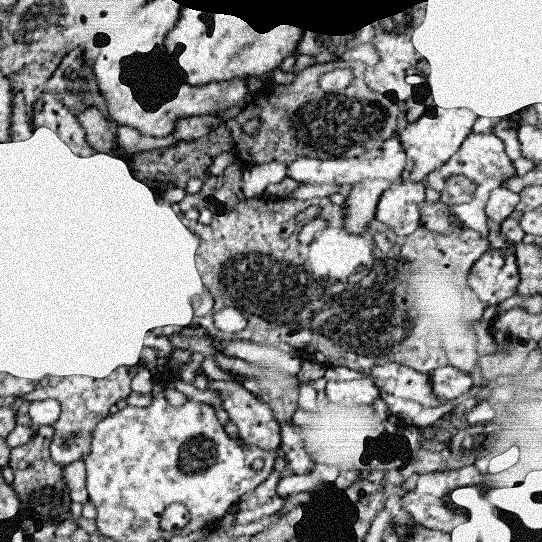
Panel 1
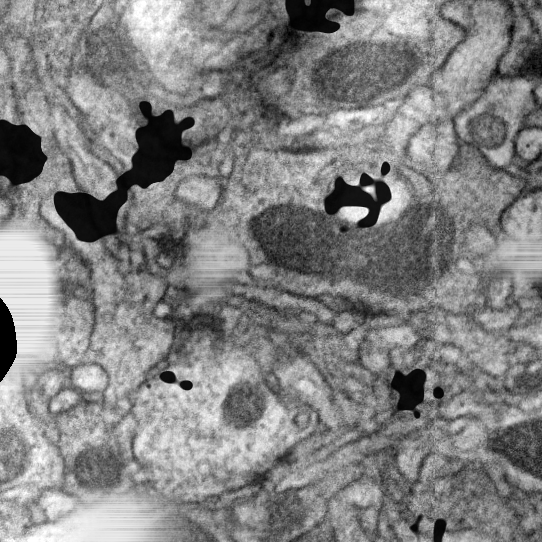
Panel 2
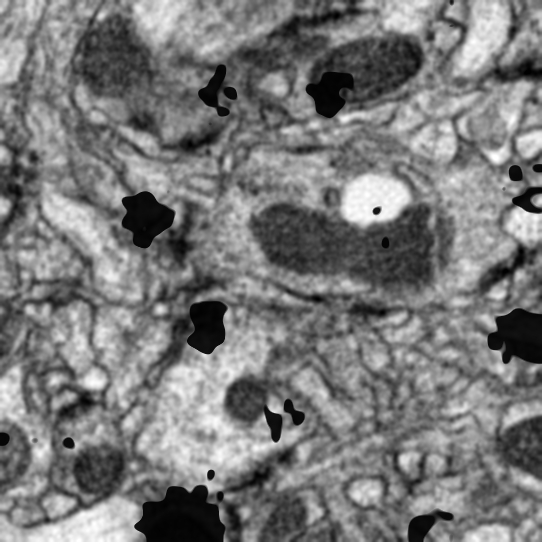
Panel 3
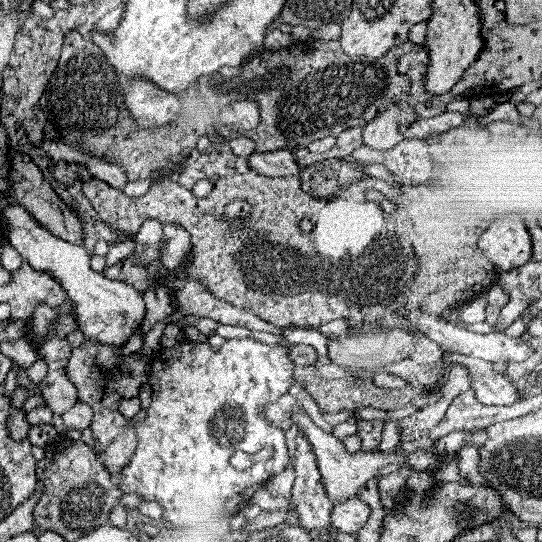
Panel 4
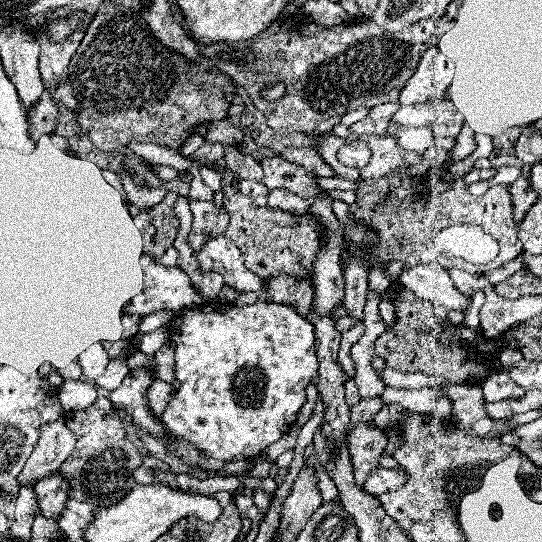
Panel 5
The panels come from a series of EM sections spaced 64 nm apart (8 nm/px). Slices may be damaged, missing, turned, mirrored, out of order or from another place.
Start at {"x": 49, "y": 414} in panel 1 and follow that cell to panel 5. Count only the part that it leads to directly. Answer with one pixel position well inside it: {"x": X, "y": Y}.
{"x": 117, "y": 370}

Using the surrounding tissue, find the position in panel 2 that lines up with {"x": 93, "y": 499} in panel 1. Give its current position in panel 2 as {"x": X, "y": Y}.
{"x": 139, "y": 460}

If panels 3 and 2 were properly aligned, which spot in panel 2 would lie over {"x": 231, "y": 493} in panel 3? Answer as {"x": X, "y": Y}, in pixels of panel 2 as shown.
{"x": 231, "y": 493}

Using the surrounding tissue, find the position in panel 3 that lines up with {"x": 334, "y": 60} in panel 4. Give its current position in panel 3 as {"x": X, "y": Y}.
{"x": 368, "y": 33}

